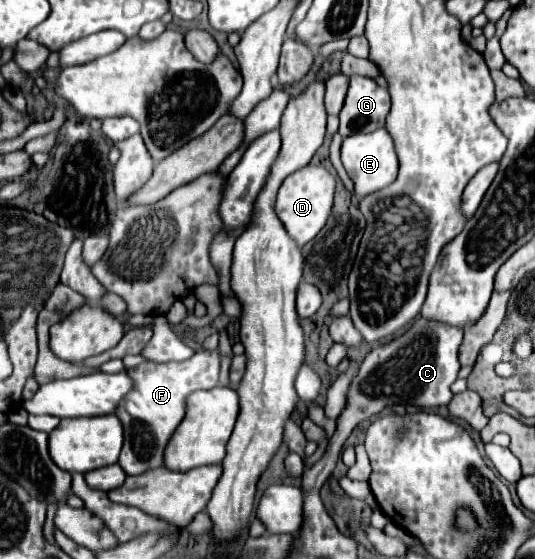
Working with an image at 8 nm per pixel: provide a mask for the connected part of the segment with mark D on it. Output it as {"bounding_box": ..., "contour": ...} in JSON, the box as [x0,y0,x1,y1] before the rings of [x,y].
{"bounding_box":[276,164,336,246],"contour":[[[308,164],[296,172],[292,172],[280,186],[278,198],[276,198],[276,214],[280,216],[286,232],[296,240],[296,244],[304,246],[310,242],[326,224],[330,212],[332,212],[332,200],[336,190],[336,178],[324,168],[316,164]]]}

